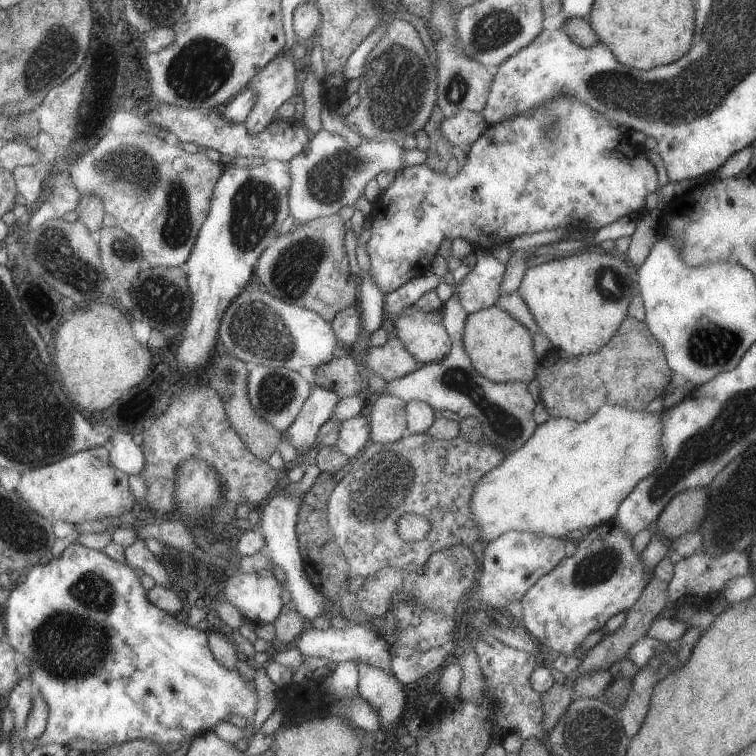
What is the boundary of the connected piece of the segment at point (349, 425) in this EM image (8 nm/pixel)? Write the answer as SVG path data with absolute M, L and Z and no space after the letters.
M362 413L341 422L339 438L334 446L349 460L360 454L370 441L370 421L367 413Z

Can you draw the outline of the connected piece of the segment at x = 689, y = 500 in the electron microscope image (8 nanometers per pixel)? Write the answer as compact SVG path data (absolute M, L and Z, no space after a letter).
M707 485L676 494L657 517L657 532L672 541L682 534L696 531L705 518L707 498Z

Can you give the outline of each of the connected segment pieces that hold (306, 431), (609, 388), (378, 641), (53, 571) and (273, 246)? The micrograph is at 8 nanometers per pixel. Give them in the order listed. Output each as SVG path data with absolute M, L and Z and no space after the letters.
M313 384L311 394L301 406L301 412L283 432L285 440L295 448L297 459L301 463L309 458L310 449L317 440L317 432L333 414L337 402L339 396L335 392Z
M627 315L611 340L595 354L571 356L552 347L538 361L534 378L539 382L540 401L549 417L580 423L595 414L603 404L643 410L653 398L662 395L674 374L644 321Z
M349 623L347 628L339 630L328 627L326 630L311 628L301 633L293 642L295 648L299 650L299 654L303 658L327 658L329 661L341 663L347 662L365 662L369 666L375 666L387 674L391 674L392 670L388 666L390 646L383 640L377 629L368 628L364 624Z
M78 542L71 543L67 547L63 549L63 551L59 554L57 558L51 558L50 561L45 565L34 564L32 567L28 567L25 572L25 580L21 582L21 584L13 584L12 589L9 591L9 596L7 596L7 600L5 600L5 616L3 616L3 620L5 620L5 638L7 640L5 642L9 643L9 646L15 650L15 653L18 657L18 662L25 660L27 664L29 664L29 676L27 677L32 683L38 694L41 694L41 698L43 698L43 702L45 702L45 706L47 706L47 710L49 710L49 716L47 716L47 724L43 734L38 737L39 745L41 744L67 744L69 745L69 740L76 740L77 738L81 738L81 740L89 740L89 742L97 742L97 744L103 744L103 746L109 745L118 745L127 741L135 740L135 738L139 738L139 740L151 740L151 742L155 742L157 746L161 746L161 750L166 754L171 754L171 752L175 752L181 744L185 744L185 742L191 742L195 736L199 736L199 734L203 734L203 732L209 732L212 730L213 726L218 722L229 721L229 716L242 716L248 721L252 721L253 714L255 712L255 706L257 706L257 696L255 694L255 686L253 682L245 682L239 673L236 670L227 670L227 668L223 668L223 666L219 666L211 651L209 650L208 642L207 642L207 634L205 632L196 629L195 627L190 627L185 625L184 622L181 622L170 614L163 612L163 610L159 610L156 606L153 606L149 600L147 600L147 595L145 594L146 590L141 586L139 577L135 575L133 568L127 564L121 564L109 558L106 554L101 550L95 550L91 548L87 548L87 546L81 546Z
M336 213L303 222L277 235L254 266L255 275L269 296L312 310L325 322L331 322L340 310L356 306L358 282L349 270L343 222Z

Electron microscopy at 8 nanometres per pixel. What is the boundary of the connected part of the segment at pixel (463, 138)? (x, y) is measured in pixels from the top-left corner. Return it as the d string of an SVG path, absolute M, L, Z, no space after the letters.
M459 110L449 118L442 118L438 128L442 138L452 146L461 148L473 145L487 127L480 112Z

